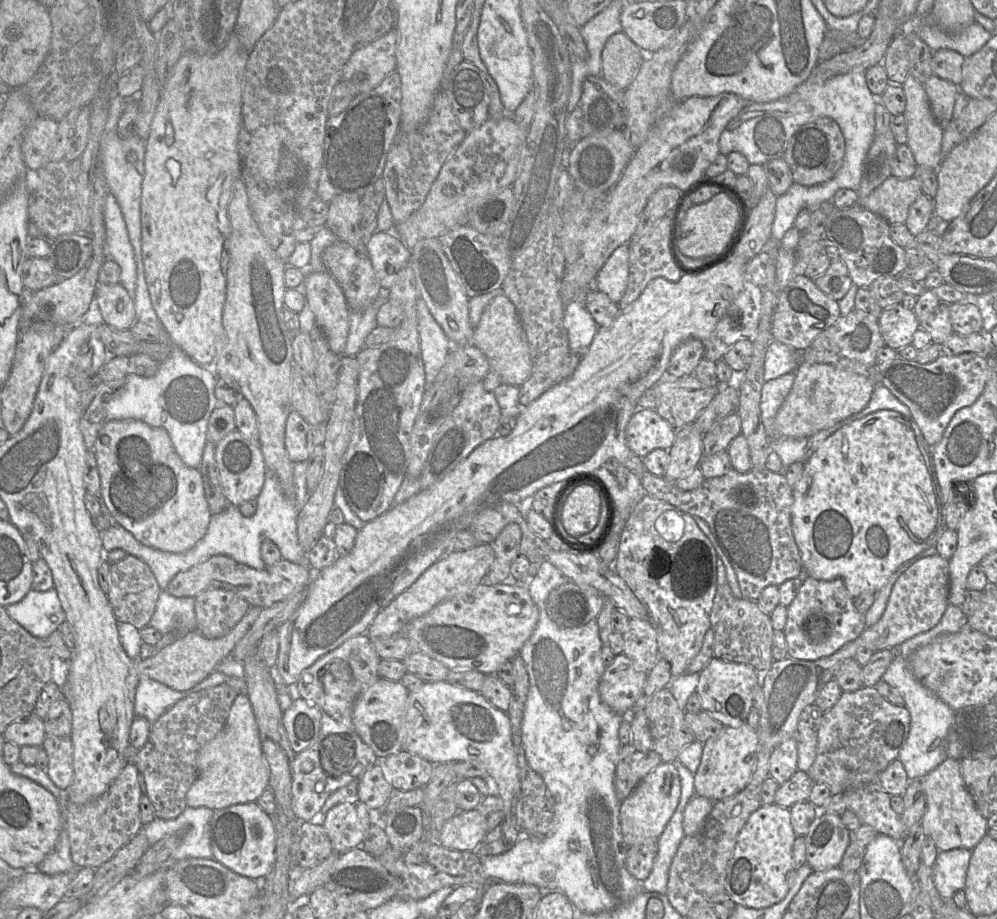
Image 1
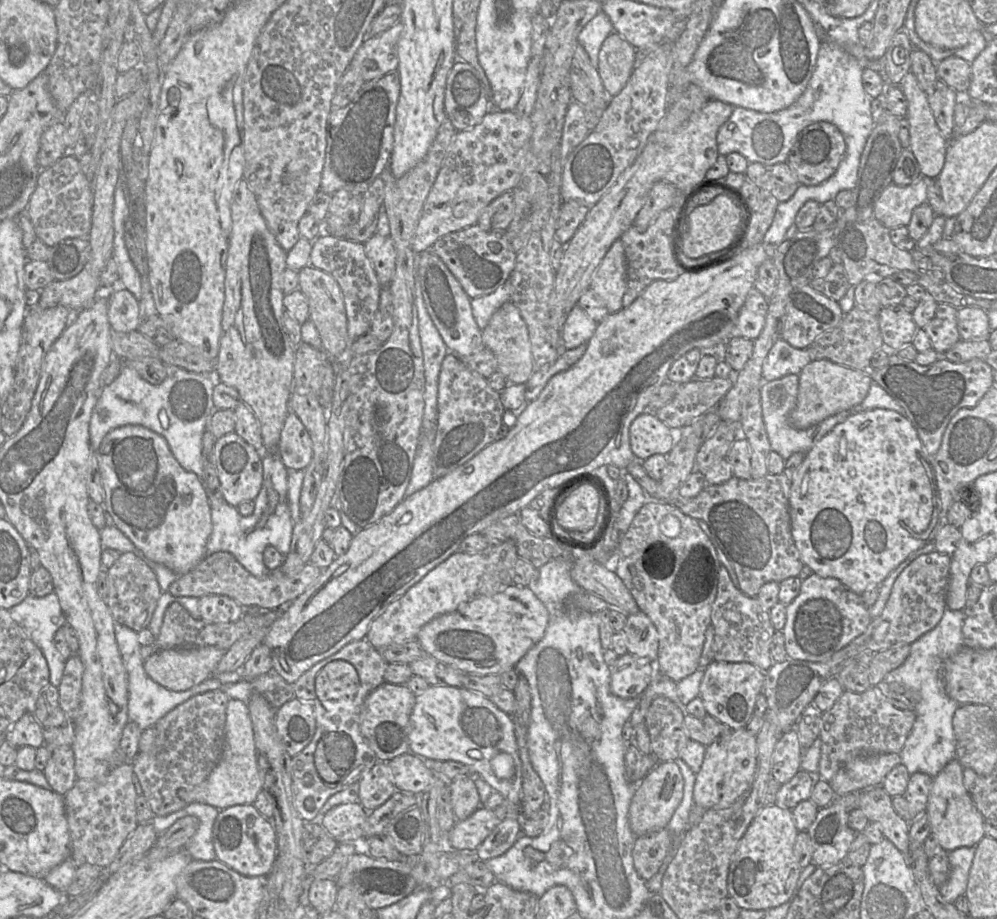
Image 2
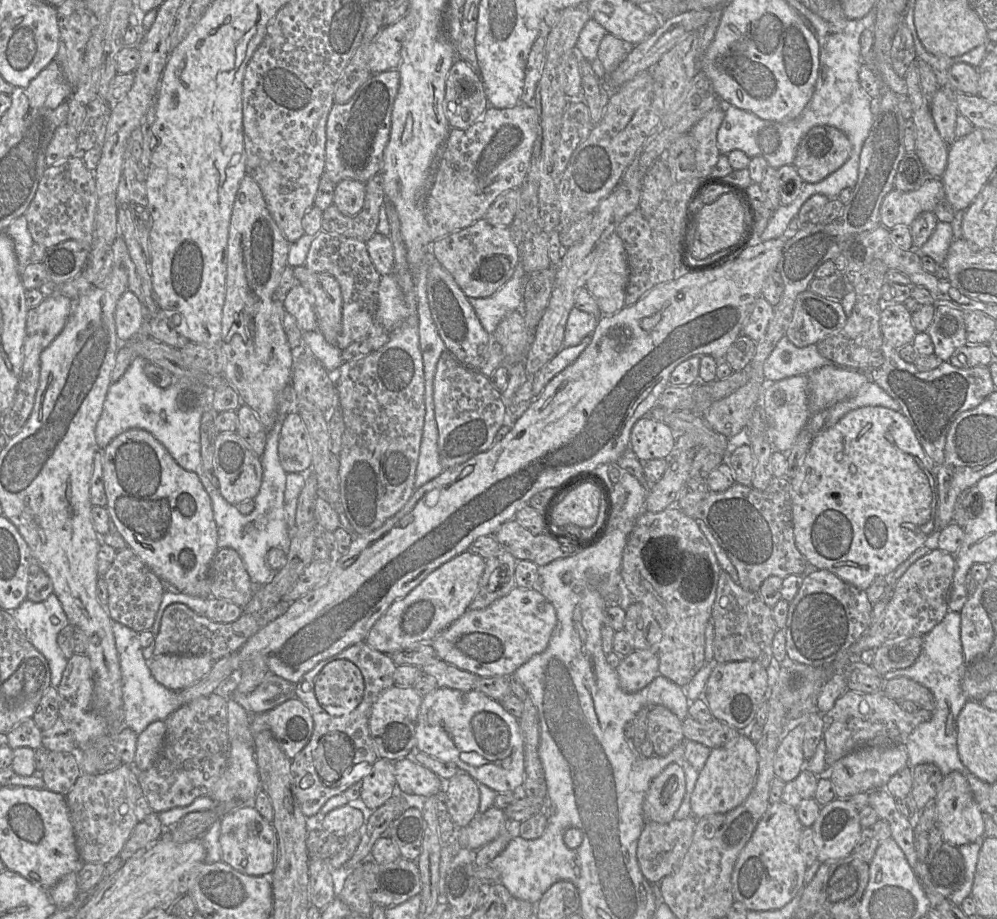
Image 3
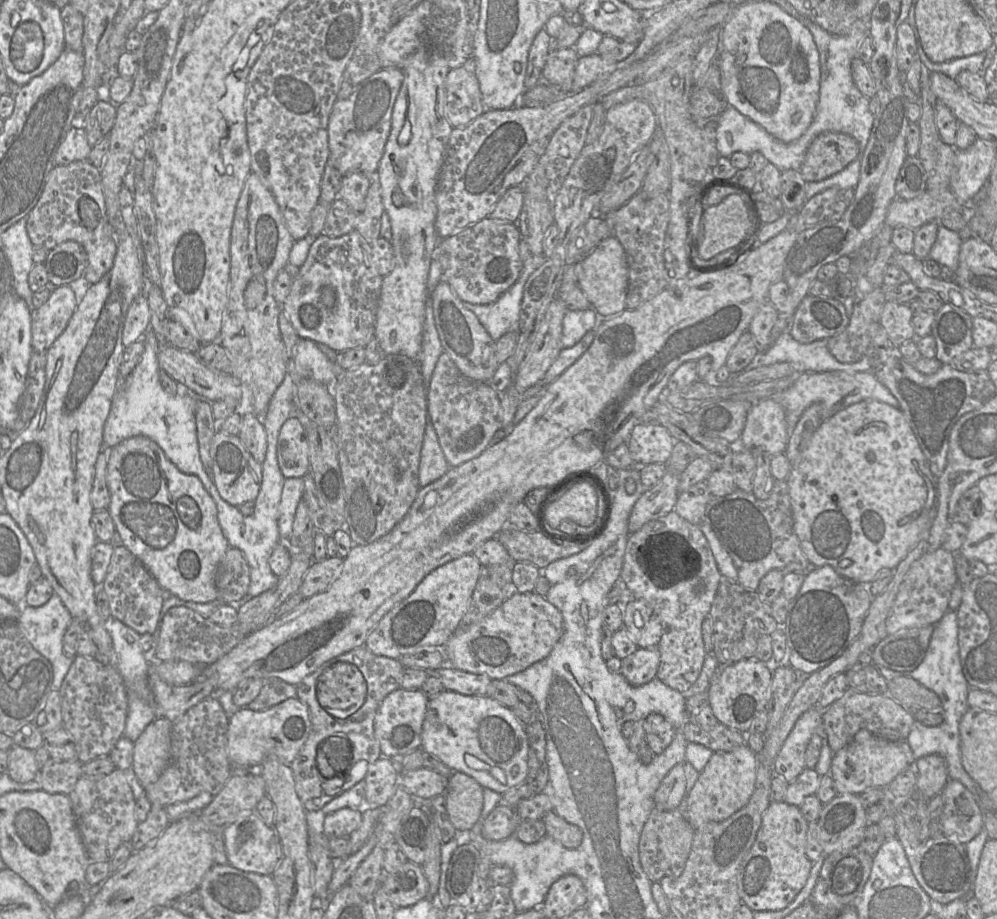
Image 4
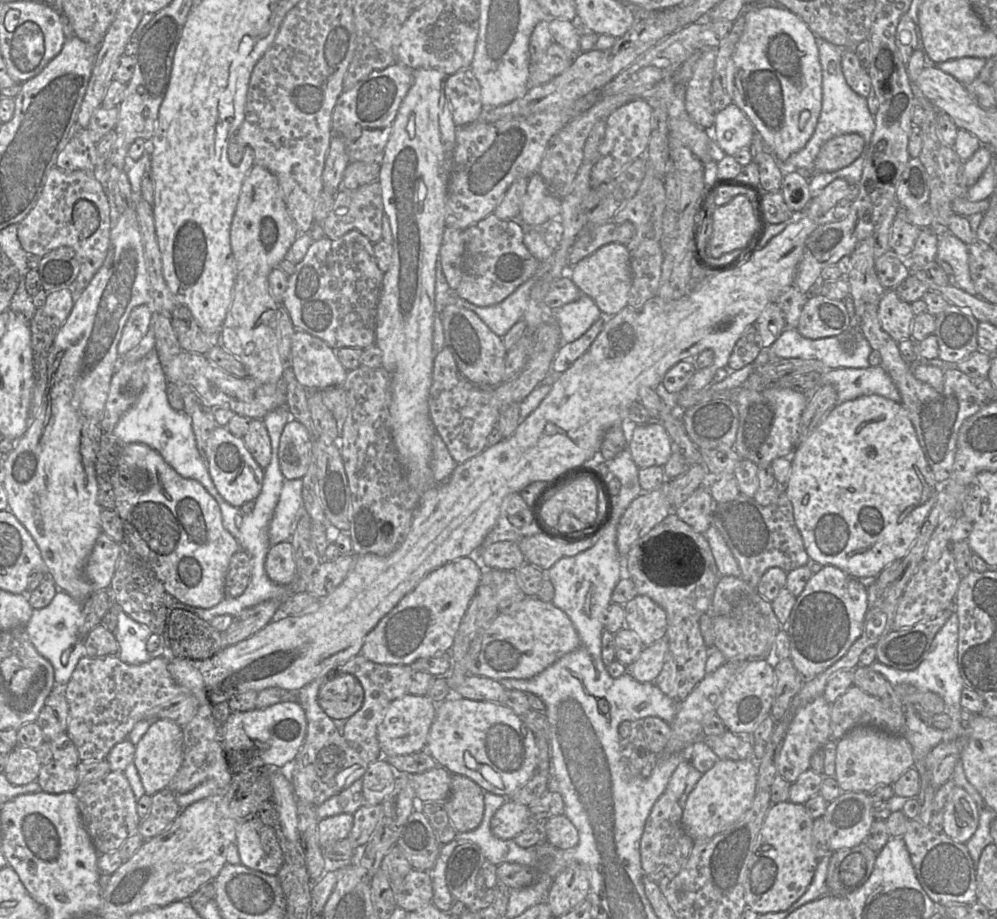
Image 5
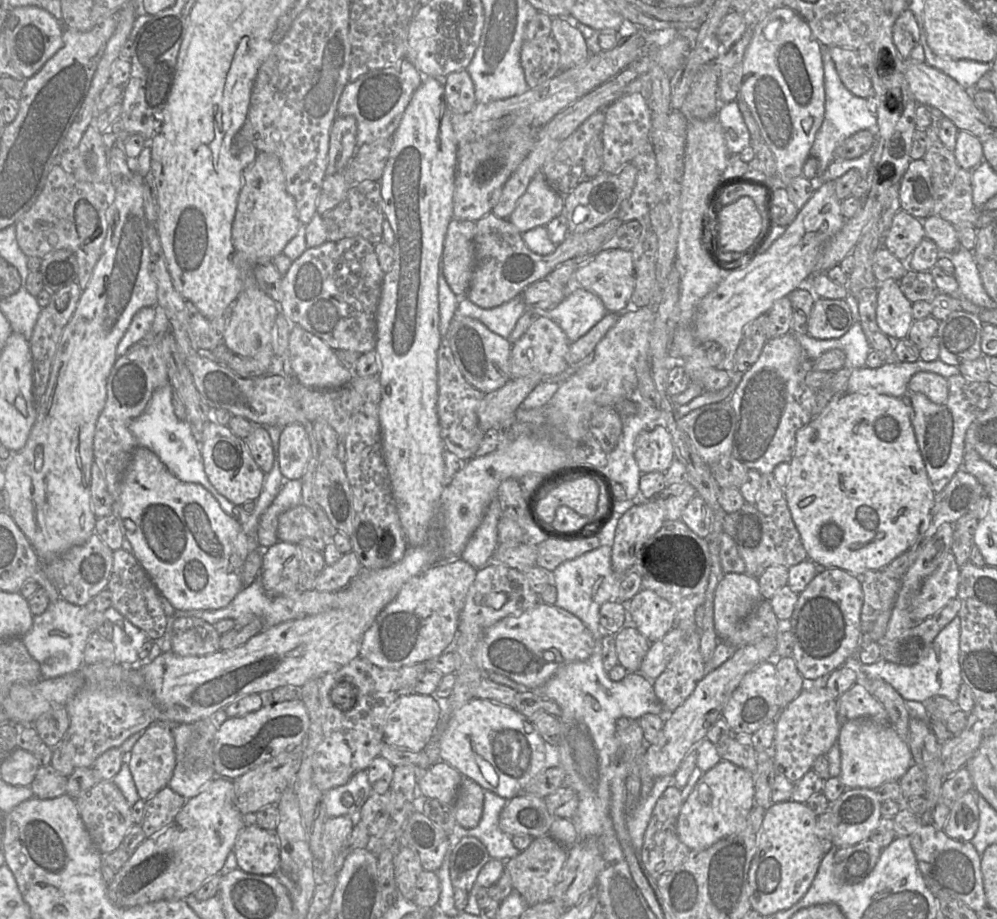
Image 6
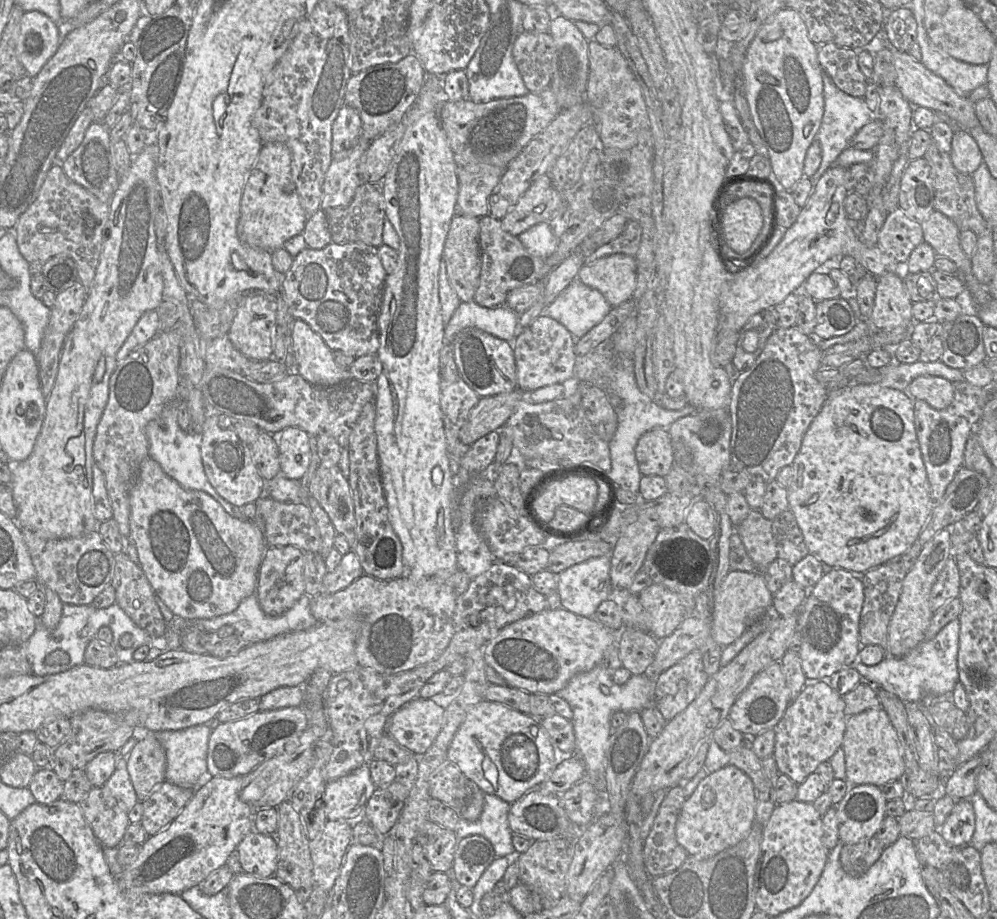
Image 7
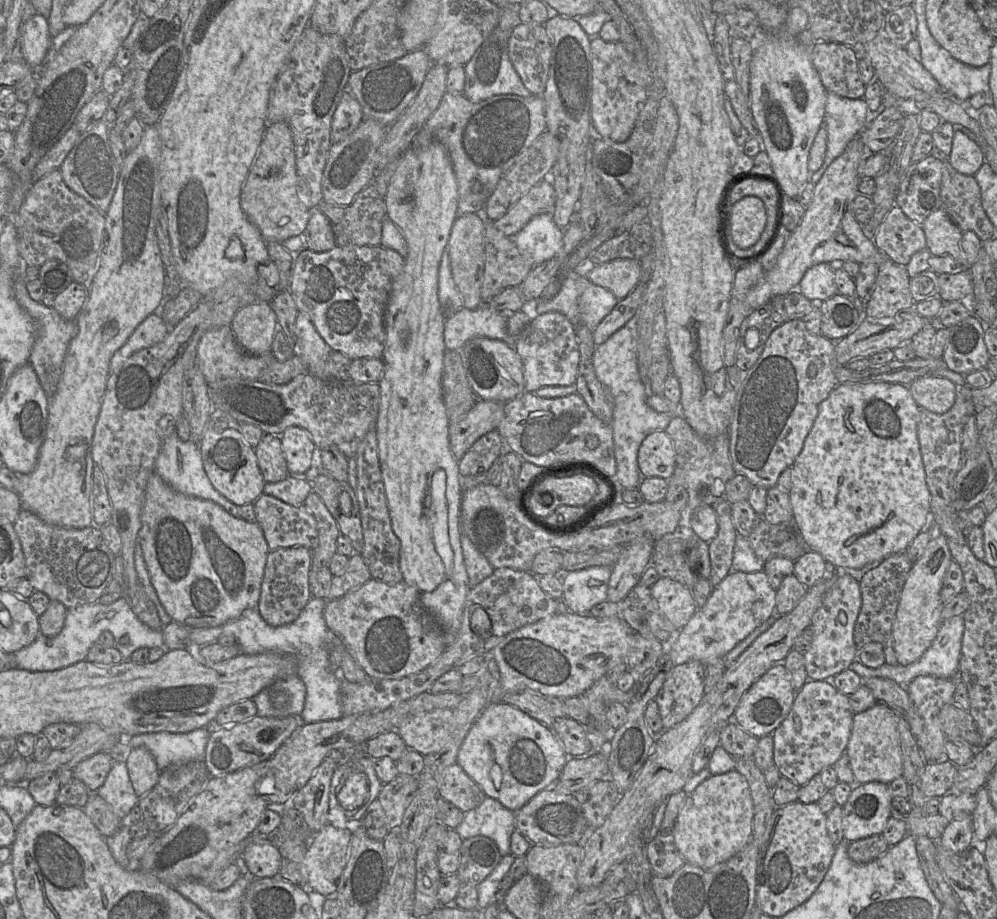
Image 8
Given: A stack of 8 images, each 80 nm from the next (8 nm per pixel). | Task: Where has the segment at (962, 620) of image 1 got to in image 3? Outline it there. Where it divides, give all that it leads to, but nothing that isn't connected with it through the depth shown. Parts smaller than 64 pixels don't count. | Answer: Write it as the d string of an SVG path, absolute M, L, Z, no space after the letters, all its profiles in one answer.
M948 611L943 620L923 636L923 646L917 660L908 668L886 673L883 680L907 677L929 689L936 701L936 707L931 711L932 718L918 725L905 742L908 767L931 763L939 768L943 776L957 771L968 777L969 772L962 764L957 748L957 718L969 700L962 690L965 665L960 641L960 622L960 612Z

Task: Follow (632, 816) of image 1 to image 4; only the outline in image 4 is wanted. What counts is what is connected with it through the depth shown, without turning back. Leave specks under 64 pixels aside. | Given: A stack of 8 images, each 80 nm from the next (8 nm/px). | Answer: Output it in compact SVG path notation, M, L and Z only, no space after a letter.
M683 764L675 765L663 778L655 792L655 808L674 810L685 794L686 776Z

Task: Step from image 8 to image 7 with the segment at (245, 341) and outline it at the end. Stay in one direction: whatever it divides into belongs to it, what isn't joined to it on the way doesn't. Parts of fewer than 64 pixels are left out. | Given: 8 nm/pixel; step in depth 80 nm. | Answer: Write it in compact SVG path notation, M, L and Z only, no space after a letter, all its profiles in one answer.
M248 292L241 297L232 325L226 334L233 346L251 360L272 358L276 322L276 302L263 293Z

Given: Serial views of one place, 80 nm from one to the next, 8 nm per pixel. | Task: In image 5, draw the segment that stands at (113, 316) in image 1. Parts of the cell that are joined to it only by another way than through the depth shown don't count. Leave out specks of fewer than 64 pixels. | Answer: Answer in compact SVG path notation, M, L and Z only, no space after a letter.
M152 298L150 303L132 309L118 344L118 353L121 357L137 345L147 333L153 310Z

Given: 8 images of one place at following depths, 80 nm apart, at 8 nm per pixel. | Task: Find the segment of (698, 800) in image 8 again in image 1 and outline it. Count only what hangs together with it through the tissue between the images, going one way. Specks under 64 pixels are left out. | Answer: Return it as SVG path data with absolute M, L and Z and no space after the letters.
M747 723L739 727L724 726L718 734L704 743L701 763L694 774L695 794L717 802L742 791L750 782L754 772L759 745L757 731Z

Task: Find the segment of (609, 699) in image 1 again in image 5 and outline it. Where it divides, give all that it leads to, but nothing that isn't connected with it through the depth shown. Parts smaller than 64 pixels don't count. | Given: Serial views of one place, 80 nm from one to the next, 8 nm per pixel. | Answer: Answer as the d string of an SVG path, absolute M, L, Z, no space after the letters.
M665 637L644 646L639 657L631 665L626 666L626 672L638 682L653 683L662 670L666 652Z

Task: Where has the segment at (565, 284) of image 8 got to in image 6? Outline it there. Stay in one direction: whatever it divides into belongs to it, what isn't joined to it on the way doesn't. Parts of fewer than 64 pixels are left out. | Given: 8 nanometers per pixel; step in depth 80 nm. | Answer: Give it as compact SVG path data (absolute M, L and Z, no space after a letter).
M572 284L564 299L542 314L560 326L569 342L574 342L585 335L606 313L607 310L597 295Z

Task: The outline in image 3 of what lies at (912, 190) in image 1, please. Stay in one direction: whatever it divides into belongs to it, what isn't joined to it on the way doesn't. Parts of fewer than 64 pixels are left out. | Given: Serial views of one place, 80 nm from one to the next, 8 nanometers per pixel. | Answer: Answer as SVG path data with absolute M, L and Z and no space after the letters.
M928 177L920 188L914 191L892 189L883 199L880 207L881 225L887 229L895 226L910 226L922 212L934 211L940 200L945 198L941 178Z

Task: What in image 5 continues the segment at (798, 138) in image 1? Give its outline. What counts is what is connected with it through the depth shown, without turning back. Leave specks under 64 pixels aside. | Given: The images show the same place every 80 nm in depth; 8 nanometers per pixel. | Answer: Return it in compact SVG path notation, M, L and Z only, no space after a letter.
M844 134L823 144L815 161L814 172L834 172L852 164L864 151L865 140L859 134Z

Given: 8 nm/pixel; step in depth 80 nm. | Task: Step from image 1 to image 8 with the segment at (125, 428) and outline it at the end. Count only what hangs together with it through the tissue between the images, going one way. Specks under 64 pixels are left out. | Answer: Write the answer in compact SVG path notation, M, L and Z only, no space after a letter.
M156 472L151 473L148 478L144 504L141 511L141 527L138 532L138 541L140 542L146 568L148 570L151 584L164 607L167 614L174 622L187 627L217 627L237 619L245 609L258 608L260 598L261 584L264 575L269 548L263 531L256 521L247 522L242 518L234 517L229 514L220 505L200 498L195 498L182 494L169 486Z

